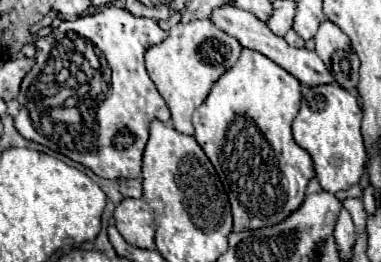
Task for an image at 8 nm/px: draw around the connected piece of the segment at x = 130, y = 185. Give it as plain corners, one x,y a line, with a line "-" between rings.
140,178
118,180
118,186
120,186
122,196
128,196
128,198
142,198
142,180
140,180

